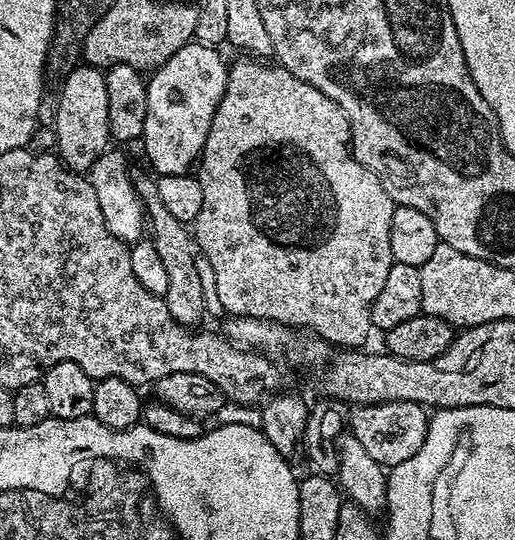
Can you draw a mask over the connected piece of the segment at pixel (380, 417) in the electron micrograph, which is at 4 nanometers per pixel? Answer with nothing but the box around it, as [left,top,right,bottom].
[348,400,430,468]

